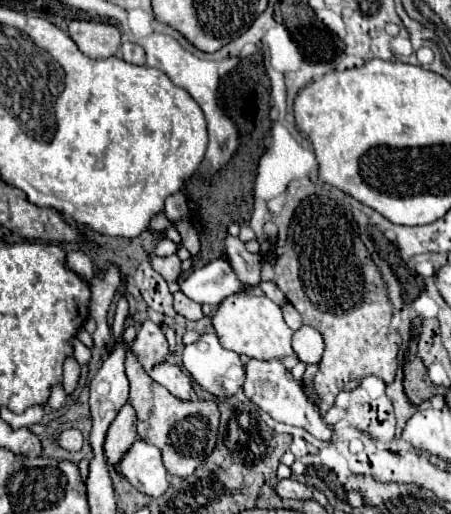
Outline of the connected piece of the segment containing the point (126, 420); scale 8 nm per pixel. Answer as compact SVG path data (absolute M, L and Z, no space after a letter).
M125 403L105 435L105 457L111 467L115 467L127 453L127 449L133 445L137 437L135 425L137 425L135 409L129 403Z

